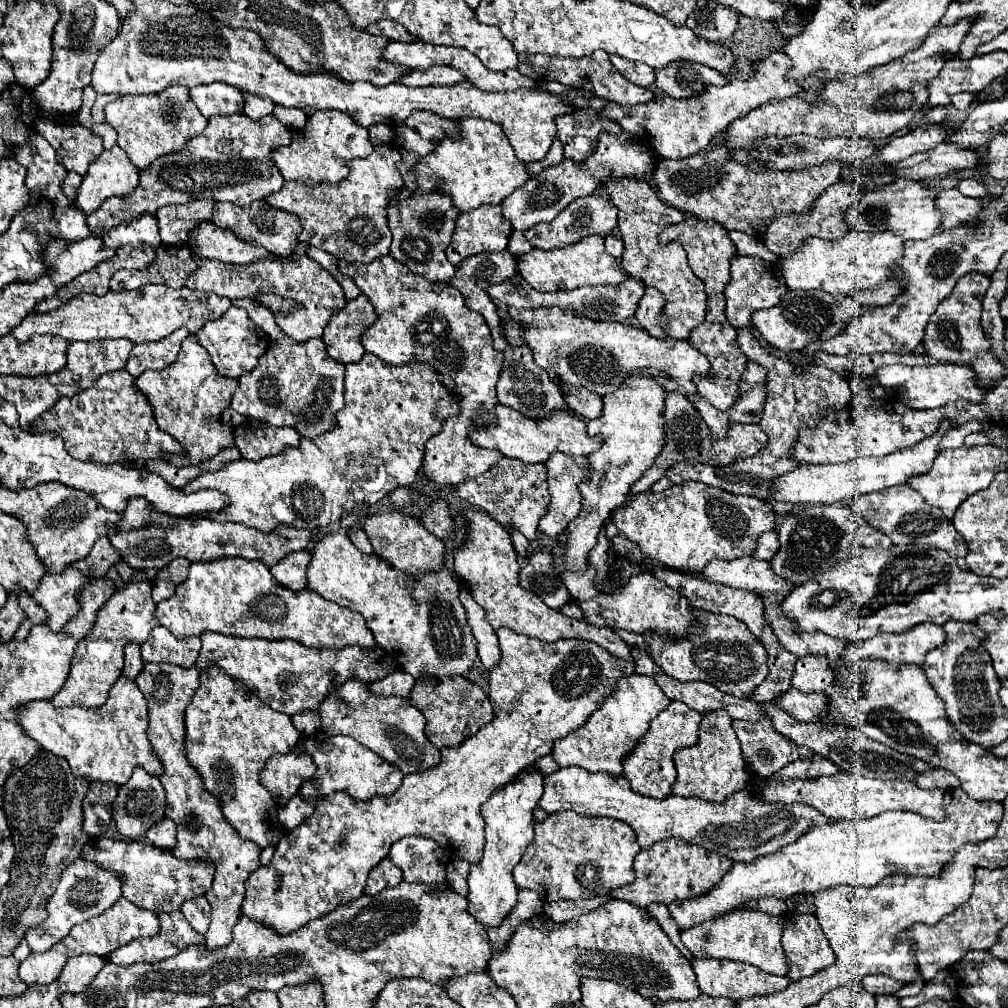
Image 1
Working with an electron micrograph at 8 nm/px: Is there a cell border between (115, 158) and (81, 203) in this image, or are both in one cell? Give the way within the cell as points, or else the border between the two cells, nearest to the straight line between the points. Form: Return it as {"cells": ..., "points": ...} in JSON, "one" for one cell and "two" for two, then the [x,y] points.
{"cells":"one","points":[[105,183],[95,188]]}

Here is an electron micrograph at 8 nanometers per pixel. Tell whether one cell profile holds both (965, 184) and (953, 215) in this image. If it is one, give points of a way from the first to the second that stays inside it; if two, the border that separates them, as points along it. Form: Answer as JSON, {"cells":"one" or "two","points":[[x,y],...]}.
{"cells":"two","points":[[957,188],[957,190],[960,190],[960,193],[962,195],[965,195],[966,197],[973,197],[974,199],[986,200]]}

